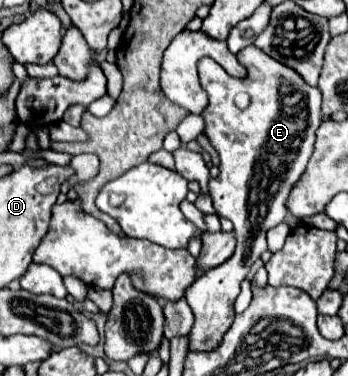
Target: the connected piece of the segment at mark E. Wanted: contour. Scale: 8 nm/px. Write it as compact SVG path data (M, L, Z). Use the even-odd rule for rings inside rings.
M256 45L244 47L236 57L246 67L244 79L230 77L210 57L198 61L200 85L210 99L202 113L204 135L220 155L220 173L216 179L210 179L208 189L218 217L226 217L234 223L236 249L232 259L202 273L186 291L186 301L196 315L190 331L192 351L214 349L232 325L234 299L240 293L240 283L246 279L254 261L268 249L268 229L286 219L286 197L306 169L314 149L314 133L322 119L320 89L308 85L302 75L272 59ZM242 91L250 95L250 105L244 109L234 101ZM294 93L298 93L298 105L288 107L284 99Z

